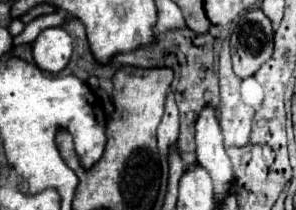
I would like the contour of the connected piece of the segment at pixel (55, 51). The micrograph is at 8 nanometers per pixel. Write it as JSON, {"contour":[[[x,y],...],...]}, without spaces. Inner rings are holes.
{"contour":[[[51,27],[41,31],[33,43],[35,65],[47,73],[59,73],[67,67],[73,53],[71,37],[63,27]]]}

